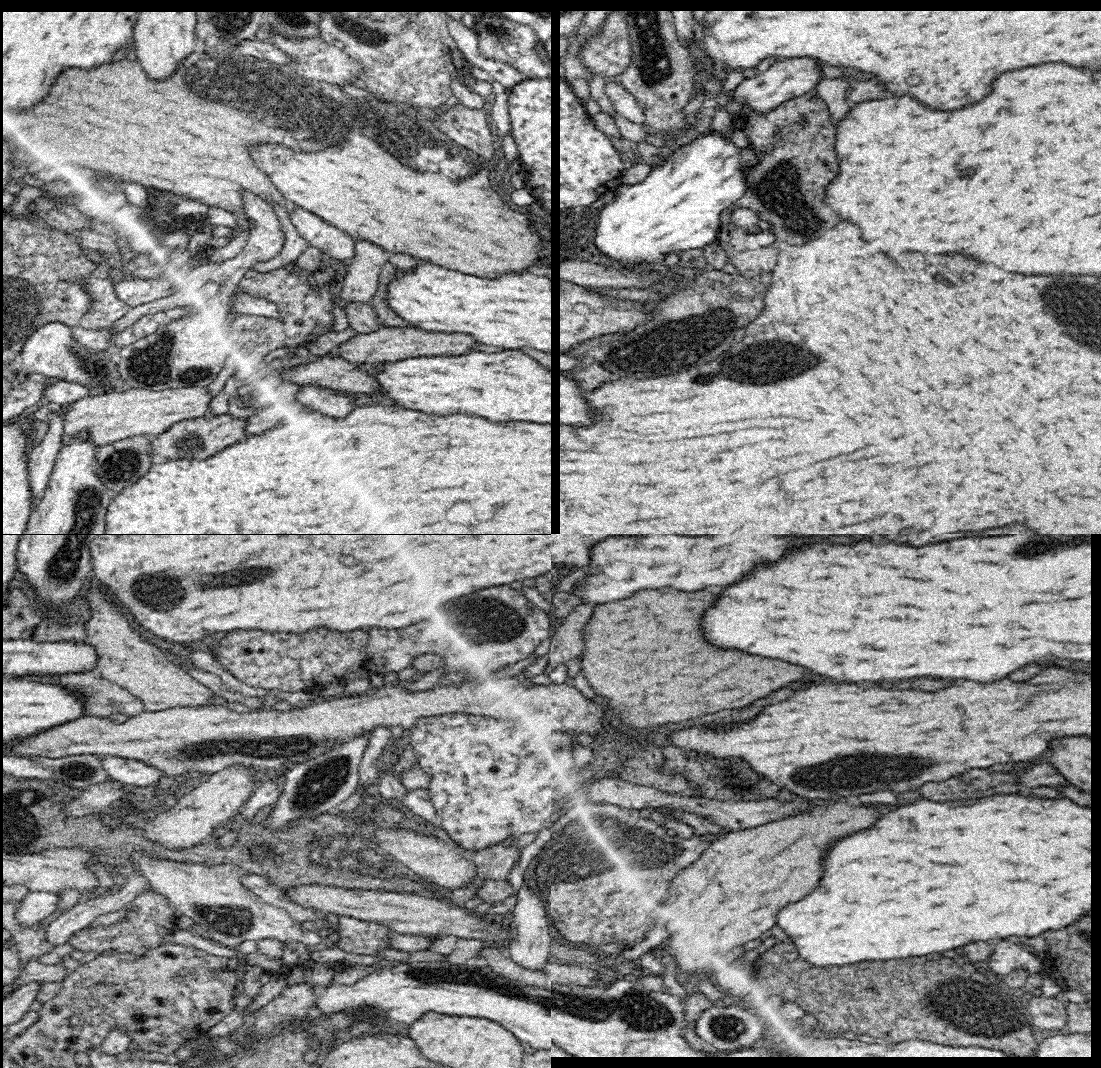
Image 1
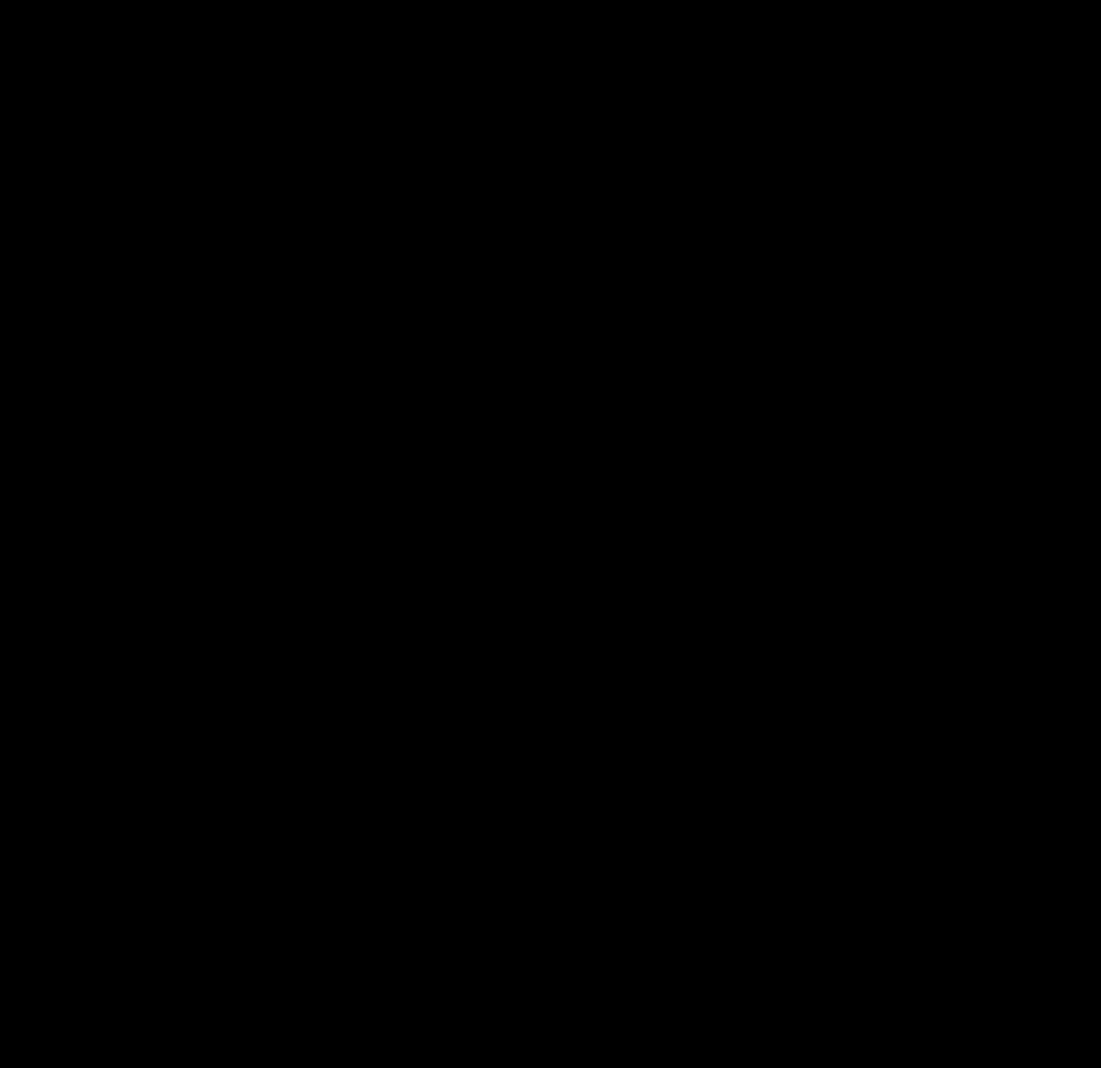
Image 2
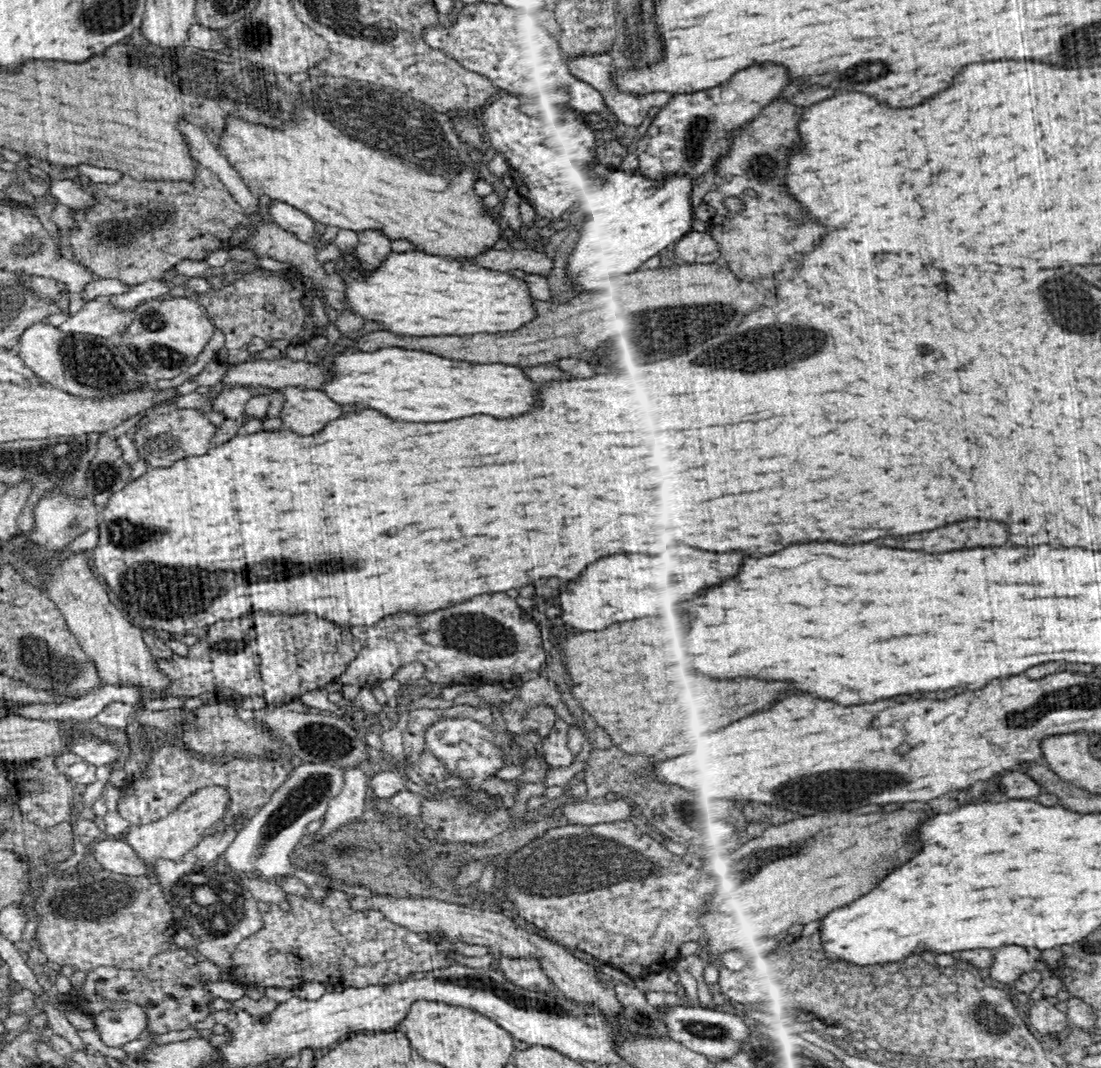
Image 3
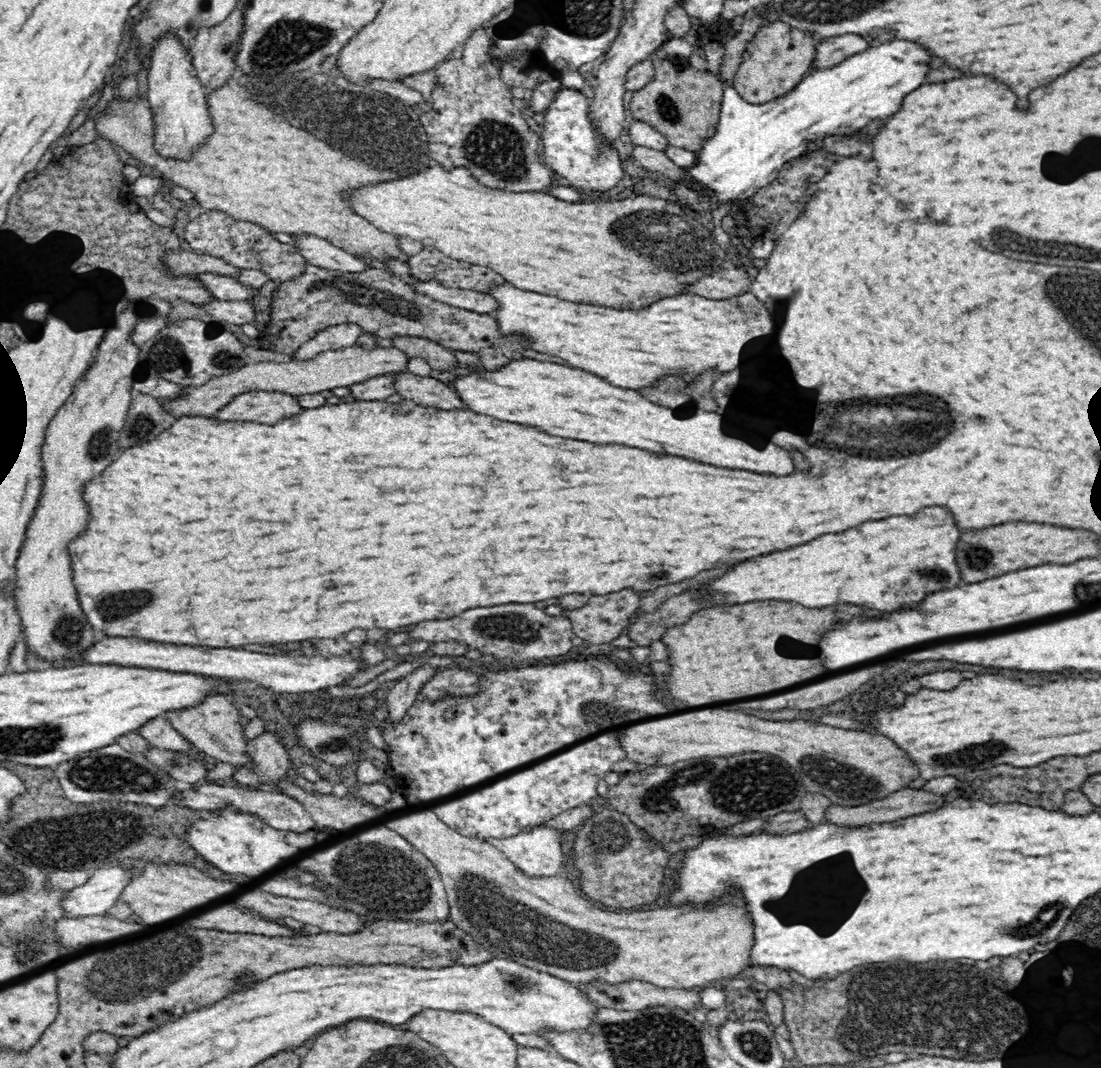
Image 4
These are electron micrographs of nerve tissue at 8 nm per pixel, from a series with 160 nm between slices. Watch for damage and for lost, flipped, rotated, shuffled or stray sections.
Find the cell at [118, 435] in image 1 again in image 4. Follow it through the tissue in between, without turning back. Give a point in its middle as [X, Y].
[337, 368]

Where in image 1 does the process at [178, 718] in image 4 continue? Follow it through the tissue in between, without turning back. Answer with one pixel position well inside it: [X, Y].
[124, 658]

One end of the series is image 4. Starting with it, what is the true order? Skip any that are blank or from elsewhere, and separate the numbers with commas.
4, 1, 3

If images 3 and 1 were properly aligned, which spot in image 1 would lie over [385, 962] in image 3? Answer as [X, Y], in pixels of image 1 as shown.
[390, 961]

